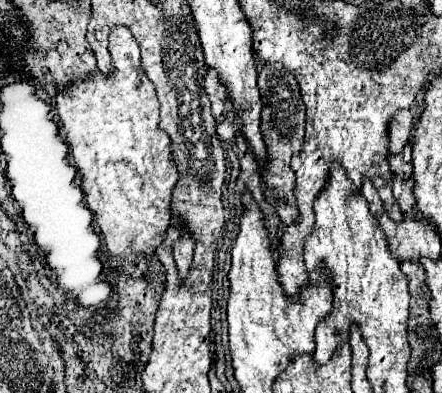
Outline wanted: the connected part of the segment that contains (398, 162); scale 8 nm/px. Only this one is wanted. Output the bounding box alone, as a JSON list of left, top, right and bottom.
[389,145,411,181]

